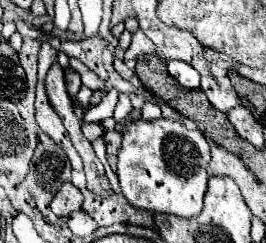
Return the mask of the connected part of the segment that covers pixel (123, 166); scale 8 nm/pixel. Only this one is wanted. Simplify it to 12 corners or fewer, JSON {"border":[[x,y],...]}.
{"border":[[181,120],[129,122],[123,196],[191,218],[207,192],[209,144]]}

